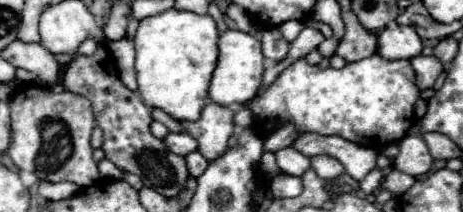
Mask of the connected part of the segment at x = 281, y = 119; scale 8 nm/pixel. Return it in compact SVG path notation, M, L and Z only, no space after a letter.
M373 54L369 58L363 58L359 62L349 62L343 68L321 68L315 64L309 64L305 58L291 64L291 68L285 68L277 80L267 88L267 92L257 94L251 102L247 102L247 108L253 114L253 130L259 136L269 136L277 128L285 124L293 124L299 134L315 132L323 136L341 136L349 142L363 144L367 148L383 150L385 146L399 142L407 132L409 126L413 126L415 114L413 106L419 98L419 88L415 84L415 72L411 68L409 60L385 60L379 54Z

